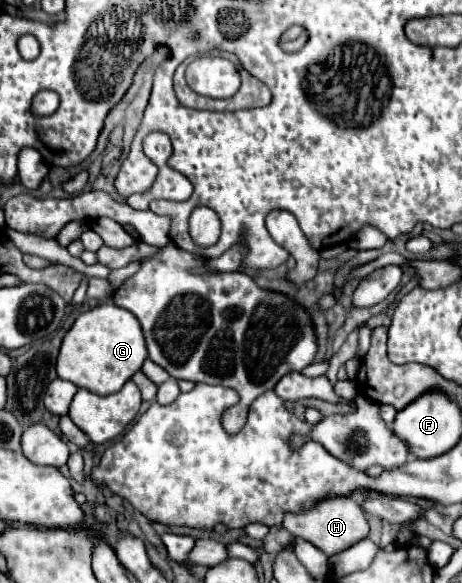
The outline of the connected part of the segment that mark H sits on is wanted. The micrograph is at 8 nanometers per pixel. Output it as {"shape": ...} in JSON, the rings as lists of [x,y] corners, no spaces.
{"shape":[[[326,497],[314,503],[308,511],[298,514],[287,513],[282,521],[282,527],[286,527],[294,537],[308,539],[328,557],[352,547],[354,543],[362,541],[368,535],[366,515],[352,497]]]}

